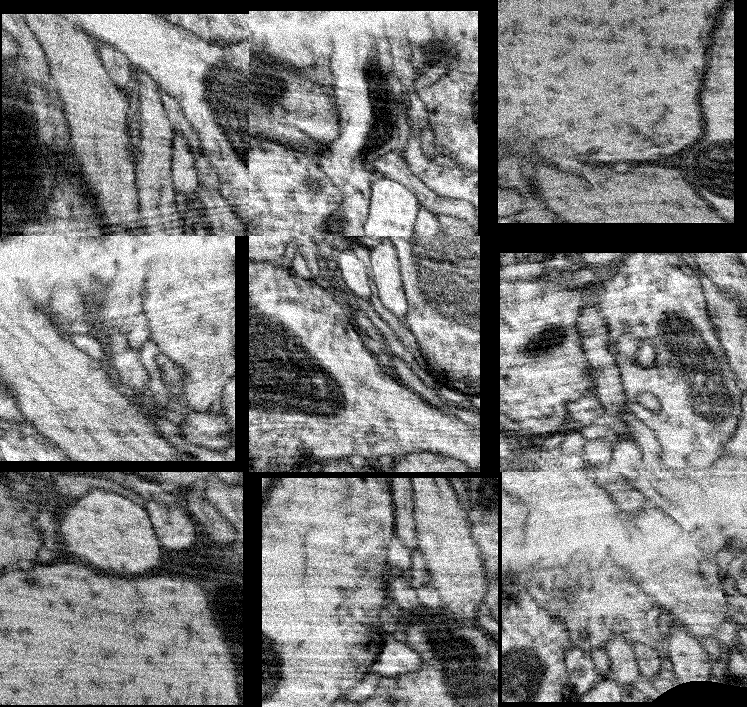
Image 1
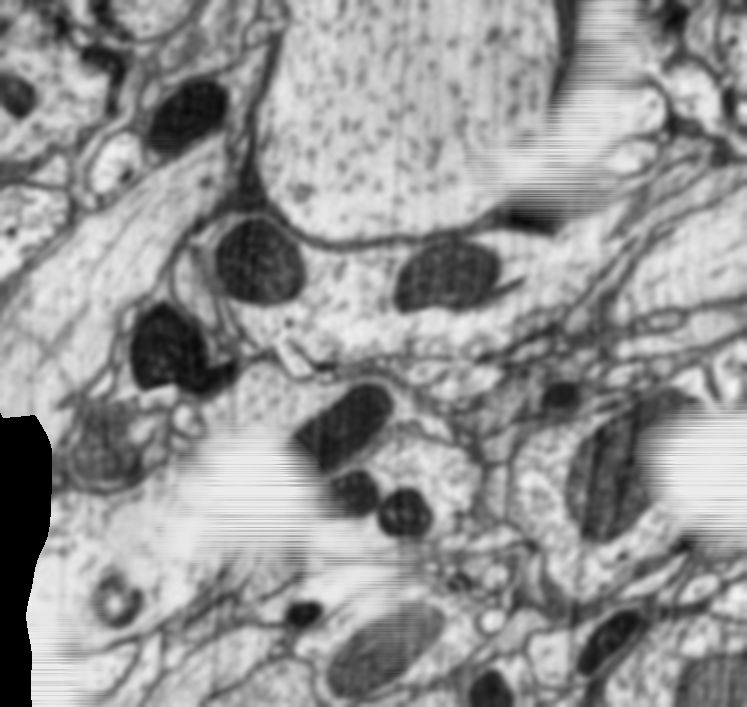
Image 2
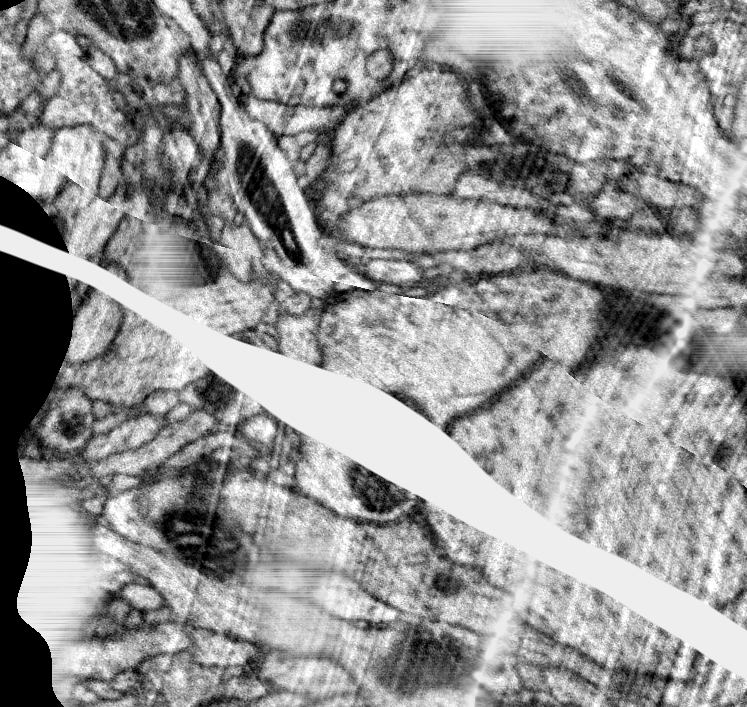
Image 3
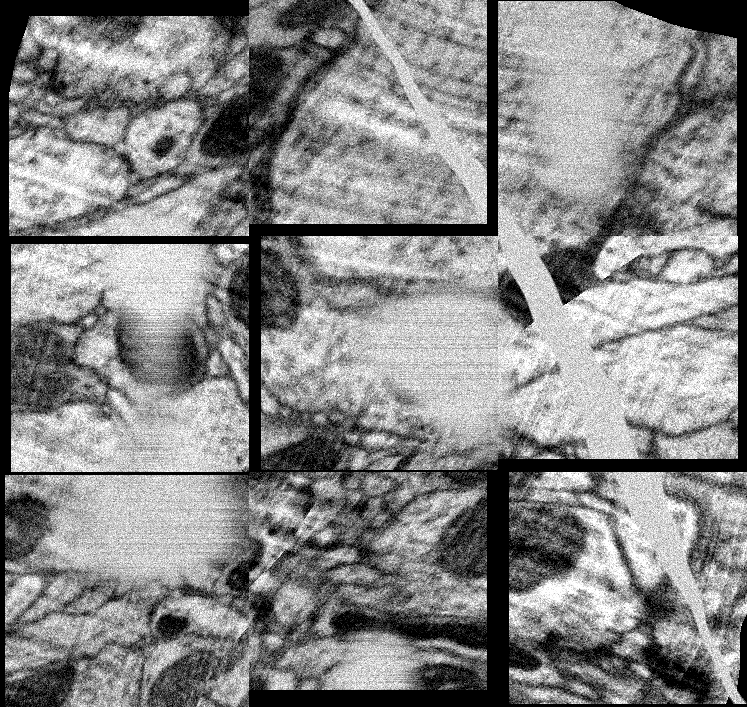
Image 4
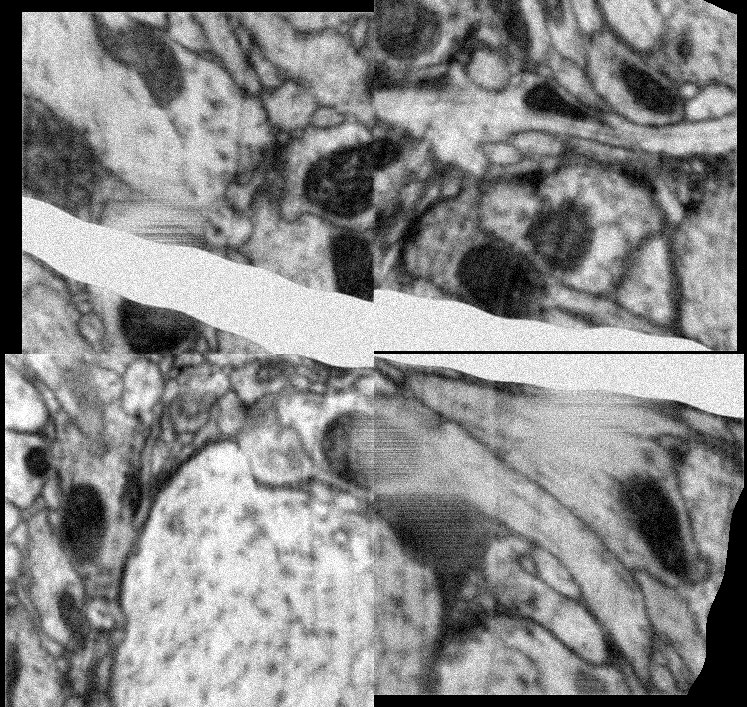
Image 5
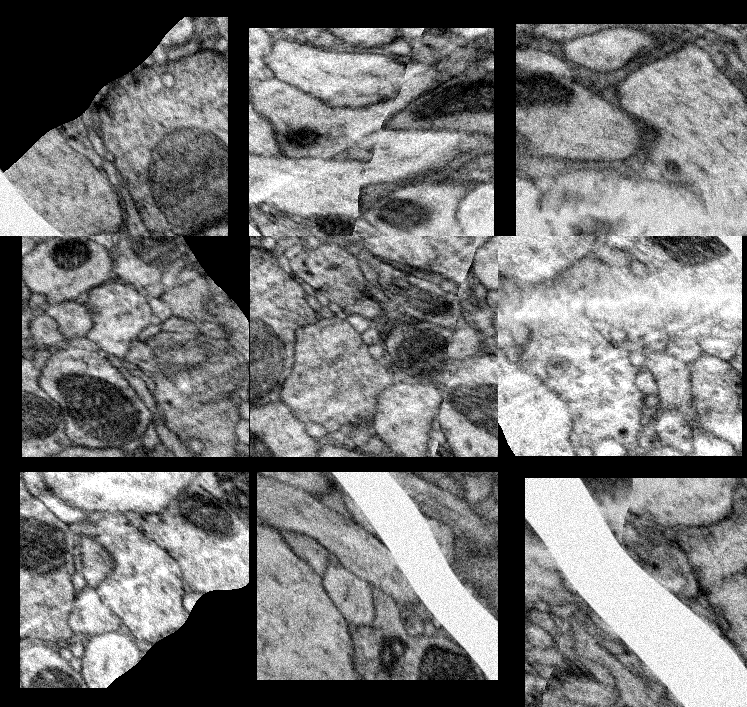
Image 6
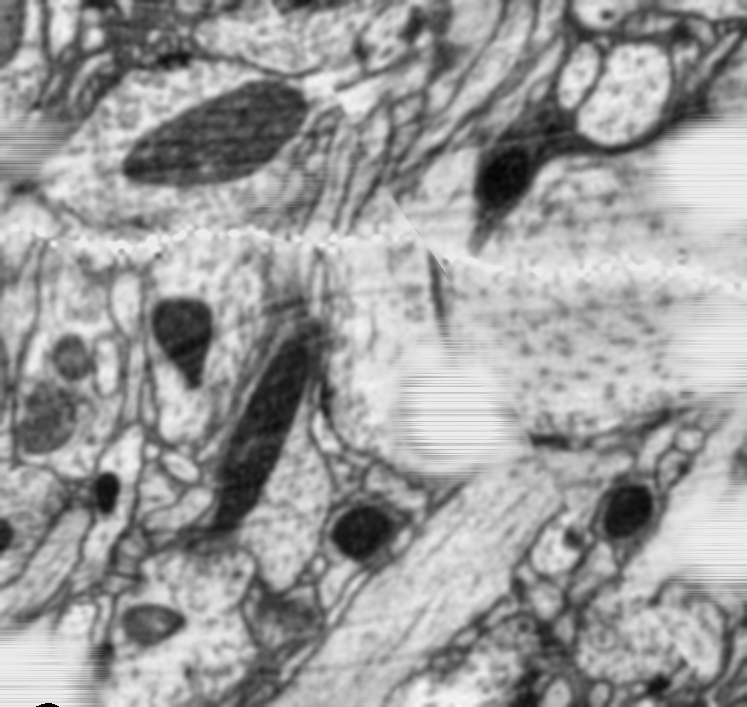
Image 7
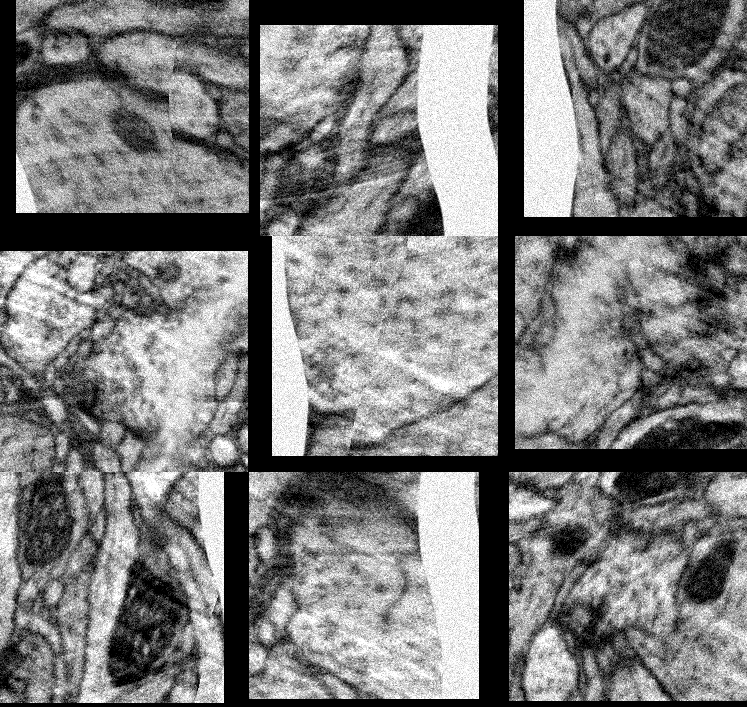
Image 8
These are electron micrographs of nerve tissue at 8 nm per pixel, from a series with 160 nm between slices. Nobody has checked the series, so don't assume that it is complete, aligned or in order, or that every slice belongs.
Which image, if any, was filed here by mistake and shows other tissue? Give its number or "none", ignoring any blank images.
6

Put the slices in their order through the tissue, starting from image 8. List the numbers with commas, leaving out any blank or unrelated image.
8, 3, 1, 7, 2, 4, 5

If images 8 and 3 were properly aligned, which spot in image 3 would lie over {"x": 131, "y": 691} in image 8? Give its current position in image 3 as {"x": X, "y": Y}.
{"x": 132, "y": 541}

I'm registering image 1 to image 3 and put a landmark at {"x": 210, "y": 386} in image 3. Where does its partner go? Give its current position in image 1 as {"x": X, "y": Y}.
{"x": 142, "y": 311}

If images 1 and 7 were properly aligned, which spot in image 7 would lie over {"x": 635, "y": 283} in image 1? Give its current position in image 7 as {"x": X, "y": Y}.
{"x": 83, "y": 287}

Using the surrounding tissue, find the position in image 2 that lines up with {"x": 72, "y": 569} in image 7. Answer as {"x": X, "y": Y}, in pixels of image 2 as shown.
{"x": 177, "y": 666}

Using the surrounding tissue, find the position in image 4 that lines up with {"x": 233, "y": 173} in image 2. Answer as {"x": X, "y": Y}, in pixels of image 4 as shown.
{"x": 249, "y": 168}

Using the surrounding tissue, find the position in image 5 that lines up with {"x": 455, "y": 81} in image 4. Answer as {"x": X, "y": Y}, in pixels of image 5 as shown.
{"x": 227, "y": 643}

